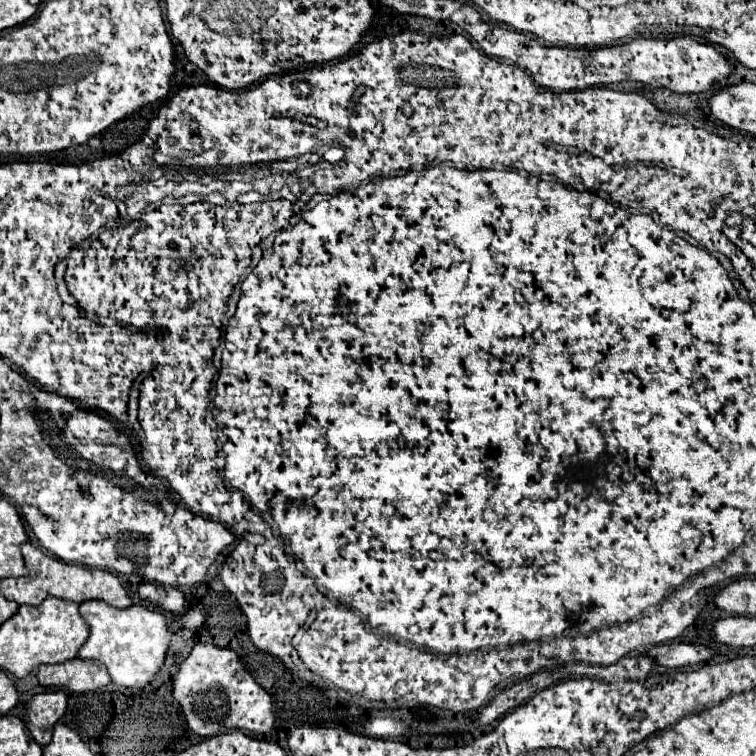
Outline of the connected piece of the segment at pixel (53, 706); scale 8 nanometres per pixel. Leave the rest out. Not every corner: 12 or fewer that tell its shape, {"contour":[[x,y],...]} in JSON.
{"contour":[[63,691],[35,695],[25,725],[45,747],[67,707]]}

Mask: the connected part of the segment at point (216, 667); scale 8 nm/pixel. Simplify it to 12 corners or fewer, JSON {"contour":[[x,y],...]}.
{"contour":[[197,643],[173,697],[203,737],[267,733],[267,691],[235,651]]}

